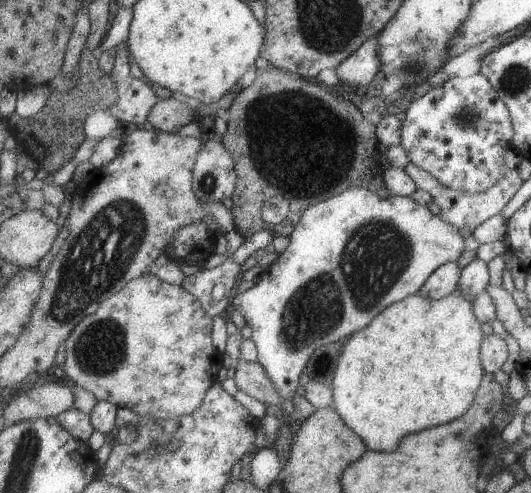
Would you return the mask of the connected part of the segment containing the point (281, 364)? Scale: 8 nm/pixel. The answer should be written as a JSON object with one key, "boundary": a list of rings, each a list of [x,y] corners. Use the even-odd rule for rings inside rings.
{"boundary":[[[361,187],[349,188],[349,190],[339,194],[339,196],[333,196],[329,200],[311,206],[303,214],[303,218],[299,222],[297,229],[288,239],[289,244],[286,250],[267,269],[261,281],[250,290],[235,297],[232,300],[231,306],[232,310],[237,310],[237,312],[241,312],[245,316],[248,326],[252,328],[251,338],[256,343],[258,349],[258,363],[265,368],[265,371],[269,374],[269,378],[277,384],[279,392],[283,394],[287,413],[295,410],[295,402],[293,400],[295,400],[295,394],[299,390],[299,378],[306,371],[307,364],[311,360],[311,354],[317,348],[338,342],[341,338],[348,338],[355,335],[357,332],[365,329],[365,326],[369,326],[379,314],[386,311],[388,307],[391,307],[391,304],[407,299],[407,296],[418,294],[419,290],[427,283],[427,280],[434,275],[437,268],[443,267],[443,264],[447,262],[455,262],[455,260],[461,258],[461,254],[465,252],[465,244],[467,244],[465,237],[459,234],[459,230],[455,226],[447,224],[440,215],[435,216],[426,205],[418,204],[413,198],[392,195],[385,200],[385,198],[379,198],[377,194],[373,194],[371,190]]]}

